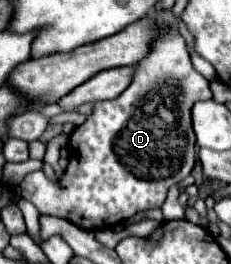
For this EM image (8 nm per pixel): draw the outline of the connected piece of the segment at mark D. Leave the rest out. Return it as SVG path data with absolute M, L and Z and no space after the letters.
M181 35L163 37L163 41L159 41L159 45L151 49L151 57L139 63L131 87L127 87L113 101L95 103L89 119L71 133L69 165L63 177L52 181L42 170L33 171L21 181L23 197L31 201L39 209L39 213L67 219L69 223L87 231L111 229L131 219L137 211L161 207L169 187L183 181L195 165L195 135L191 129L191 105L199 99L211 97L213 98L213 93L209 89L209 81L193 69L183 37Z

